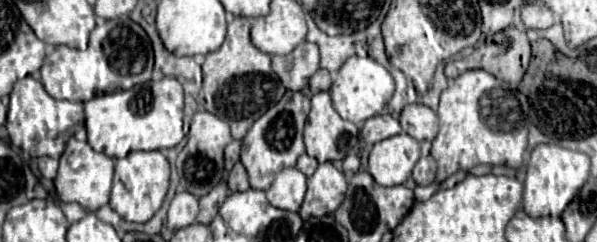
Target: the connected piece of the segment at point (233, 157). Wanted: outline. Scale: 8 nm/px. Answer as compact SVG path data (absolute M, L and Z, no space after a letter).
M232 140L232 142L226 146L226 172L230 172L232 166L238 162L238 158L240 158L240 148L242 148L242 142L240 142L240 140Z

